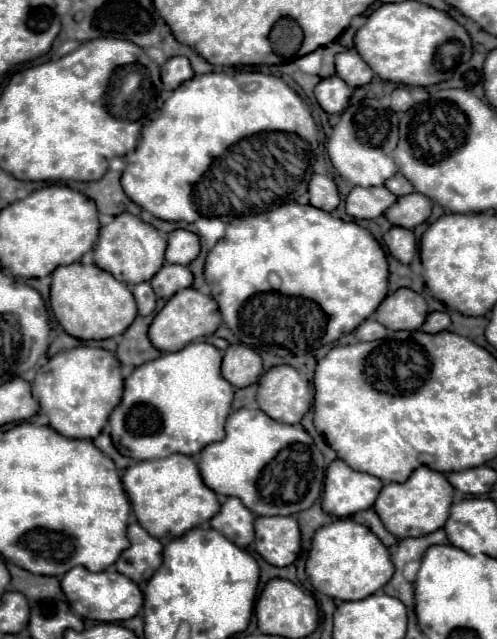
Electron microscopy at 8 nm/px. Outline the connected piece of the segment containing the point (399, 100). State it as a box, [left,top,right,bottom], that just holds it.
[392,88,414,112]

